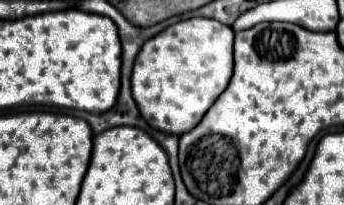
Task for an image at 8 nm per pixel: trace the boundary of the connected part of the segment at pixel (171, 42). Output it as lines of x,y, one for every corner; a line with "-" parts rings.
207,17
183,19
149,39
137,55
131,91
141,117
155,129
183,135
191,131
227,89
233,75
233,29

